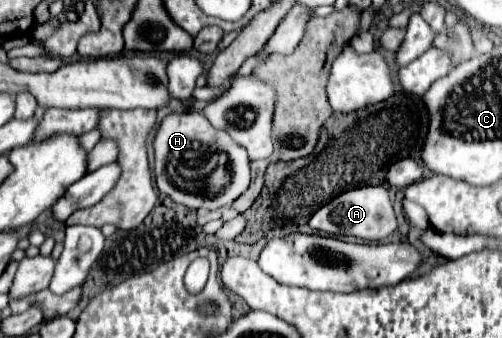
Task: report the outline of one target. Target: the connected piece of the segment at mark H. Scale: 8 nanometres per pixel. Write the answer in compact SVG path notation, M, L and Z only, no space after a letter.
M203 113L167 115L155 135L155 175L161 193L187 209L219 209L231 205L245 193L251 181L249 155L245 147L237 145L229 133L209 125Z

